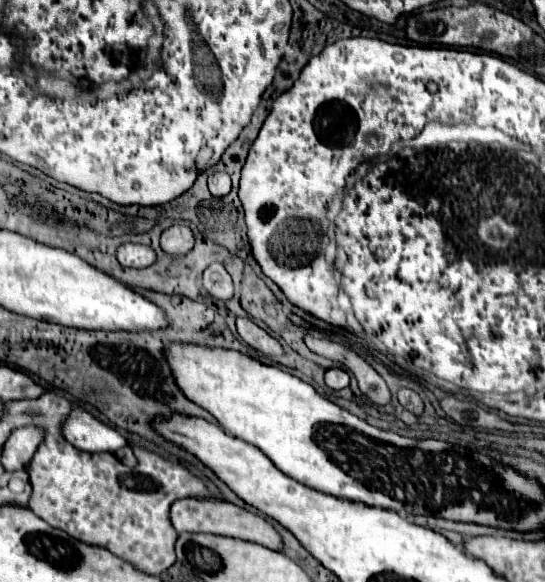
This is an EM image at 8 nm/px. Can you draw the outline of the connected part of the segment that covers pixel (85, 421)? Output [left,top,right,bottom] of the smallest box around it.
[62,407,126,451]

